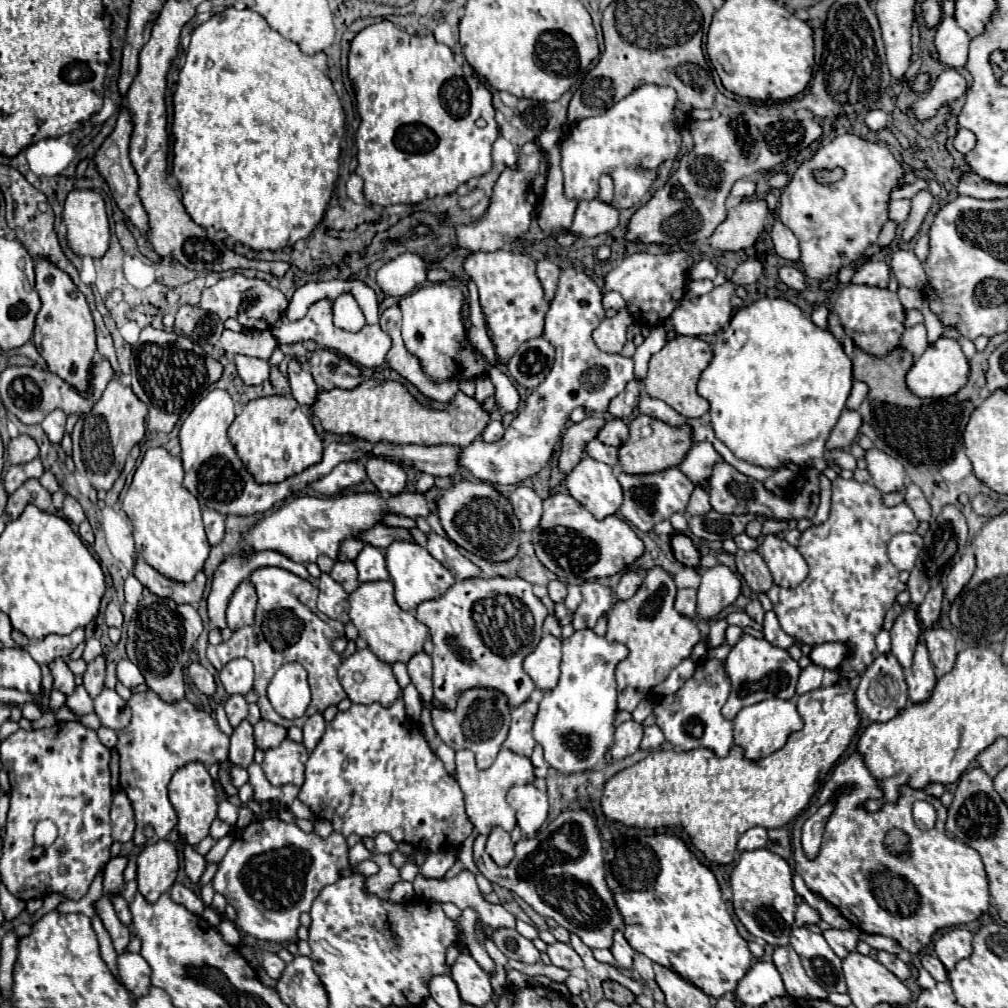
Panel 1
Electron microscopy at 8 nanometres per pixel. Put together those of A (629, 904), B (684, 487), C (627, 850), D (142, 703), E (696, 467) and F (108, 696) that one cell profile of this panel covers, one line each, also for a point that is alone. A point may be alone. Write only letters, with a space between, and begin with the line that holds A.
A C
B
D
E
F

